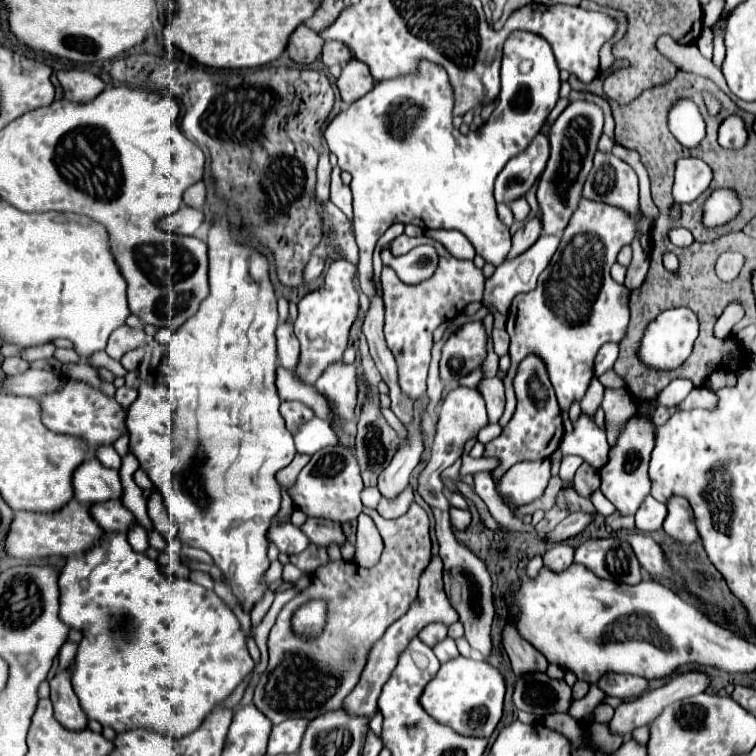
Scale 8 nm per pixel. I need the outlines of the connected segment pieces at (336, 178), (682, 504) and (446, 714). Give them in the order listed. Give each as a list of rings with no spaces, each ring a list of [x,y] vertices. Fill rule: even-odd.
[[[336,166],[334,170],[332,170],[332,194],[330,194],[330,200],[348,216],[348,220],[353,222],[353,196],[352,192],[350,192],[350,188],[348,186],[344,186],[342,184],[342,180],[340,180],[340,168]]]
[[[674,496],[668,502],[668,516],[664,520],[664,532],[670,538],[674,538],[686,546],[700,540],[700,534],[698,534],[696,522],[694,522],[694,514],[692,514],[688,500]]]
[[[458,656],[440,666],[438,674],[424,688],[420,702],[434,720],[450,726],[454,732],[460,732],[462,736],[490,738],[502,718],[504,678],[498,668],[484,660]]]

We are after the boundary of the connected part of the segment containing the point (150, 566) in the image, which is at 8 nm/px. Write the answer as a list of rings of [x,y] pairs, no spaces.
[[[110,532],[90,556],[66,562],[58,586],[60,620],[68,628],[82,632],[70,668],[74,692],[90,720],[116,732],[150,728],[166,736],[192,734],[254,668],[240,622],[224,600],[186,578],[166,576],[158,560],[134,552],[122,532]]]

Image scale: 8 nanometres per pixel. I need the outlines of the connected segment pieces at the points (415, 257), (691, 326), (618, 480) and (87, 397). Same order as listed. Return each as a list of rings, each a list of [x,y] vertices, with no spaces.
[[[418,246],[410,250],[404,256],[392,256],[390,250],[381,251],[383,265],[392,266],[392,270],[398,274],[398,278],[406,284],[418,284],[434,274],[434,268],[438,266],[438,256],[434,248],[430,246]]]
[[[674,308],[659,314],[649,323],[638,346],[638,358],[646,362],[650,370],[672,370],[678,368],[692,352],[694,340],[698,338],[698,318],[690,308]]]
[[[634,416],[626,430],[622,432],[618,444],[610,450],[608,464],[600,470],[602,476],[602,492],[616,506],[622,516],[632,516],[644,498],[650,494],[650,478],[648,478],[648,462],[650,452],[654,448],[654,426],[644,418]]]
[[[70,380],[60,392],[42,396],[38,402],[42,404],[42,418],[44,418],[42,422],[52,432],[86,438],[92,454],[100,444],[112,444],[124,432],[126,410],[114,398],[104,396],[100,390],[88,386],[86,382]]]

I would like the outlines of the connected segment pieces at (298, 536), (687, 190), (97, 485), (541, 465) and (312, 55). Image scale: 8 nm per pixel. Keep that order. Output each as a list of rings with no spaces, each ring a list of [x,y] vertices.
[[[282,492],[282,506],[278,514],[274,516],[270,530],[268,530],[268,542],[276,544],[276,548],[284,554],[300,554],[308,544],[308,536],[300,530],[300,526],[294,526],[290,522],[290,514],[294,512],[294,502],[290,500],[288,492]]]
[[[680,158],[676,162],[676,182],[674,182],[674,200],[676,204],[692,202],[702,192],[708,190],[712,182],[712,168],[700,158]]]
[[[90,458],[80,468],[76,468],[72,484],[76,490],[76,500],[82,500],[86,506],[120,500],[124,496],[120,472],[102,466],[96,458]]]
[[[550,460],[518,462],[512,466],[498,484],[498,494],[510,508],[518,508],[540,498],[550,480]]]
[[[302,24],[302,26],[298,26],[294,30],[294,36],[290,36],[290,44],[288,44],[286,52],[288,52],[288,56],[294,62],[298,62],[298,64],[310,64],[316,58],[320,58],[322,44],[324,44],[322,36]]]

